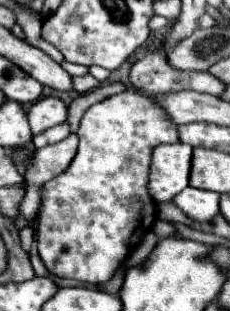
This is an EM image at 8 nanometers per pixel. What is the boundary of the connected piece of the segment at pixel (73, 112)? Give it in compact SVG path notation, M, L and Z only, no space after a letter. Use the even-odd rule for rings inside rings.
M121 83L101 85L101 87L93 89L93 91L89 91L89 93L85 93L85 95L79 95L77 99L73 99L71 105L69 105L69 119L67 119L69 125L71 125L71 133L77 131L83 113L85 113L91 105L95 105L95 103L99 103L99 101L111 97L111 95L117 95L117 93L121 93L123 89L125 89L125 87L123 87Z

